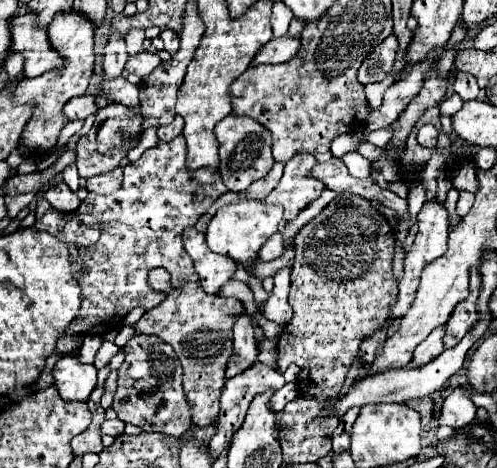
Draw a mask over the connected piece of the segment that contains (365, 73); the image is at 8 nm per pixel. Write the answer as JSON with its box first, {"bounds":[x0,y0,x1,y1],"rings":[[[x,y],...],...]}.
{"bounds":[359,35,397,85],"rings":[[[389,35],[383,43],[375,47],[375,51],[359,67],[359,83],[367,85],[367,83],[381,81],[383,75],[387,75],[393,67],[395,51],[397,51],[397,37]]]}

